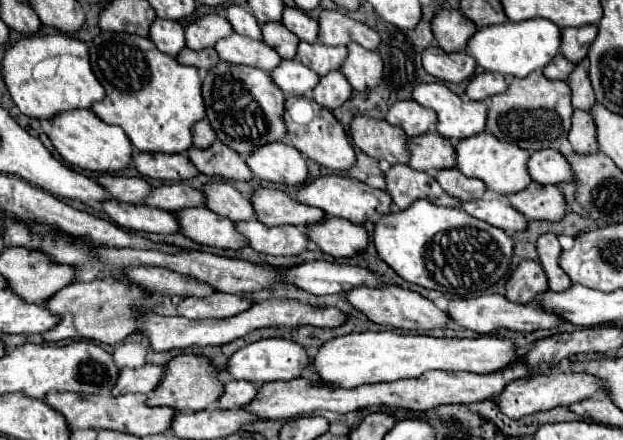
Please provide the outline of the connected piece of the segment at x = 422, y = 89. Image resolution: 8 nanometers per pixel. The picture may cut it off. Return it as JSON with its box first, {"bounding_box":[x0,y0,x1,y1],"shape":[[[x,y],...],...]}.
{"bounding_box":[412,83,486,141],"shape":[[[422,83],[412,91],[412,97],[438,113],[436,129],[450,141],[474,137],[486,129],[484,101],[464,101],[442,83]]]}

